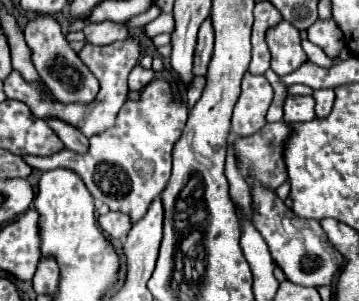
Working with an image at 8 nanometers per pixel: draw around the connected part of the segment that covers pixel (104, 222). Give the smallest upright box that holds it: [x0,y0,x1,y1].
[98,212,132,240]

